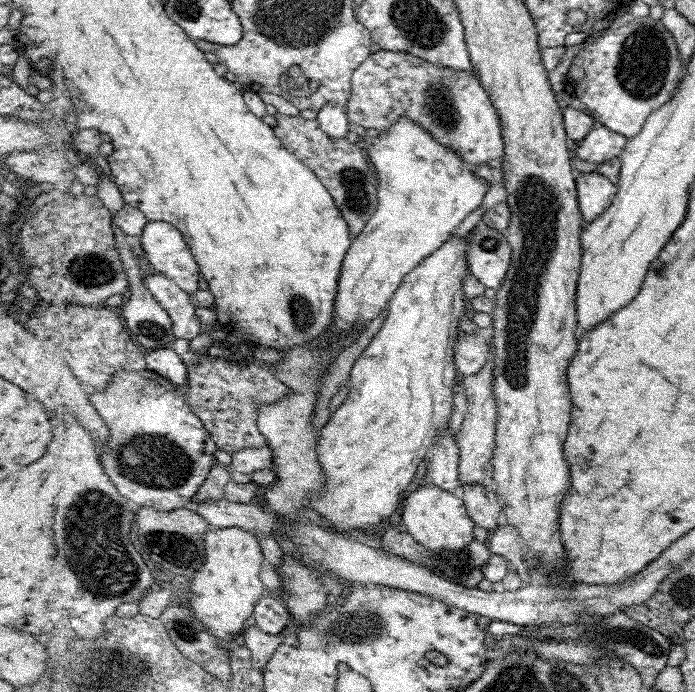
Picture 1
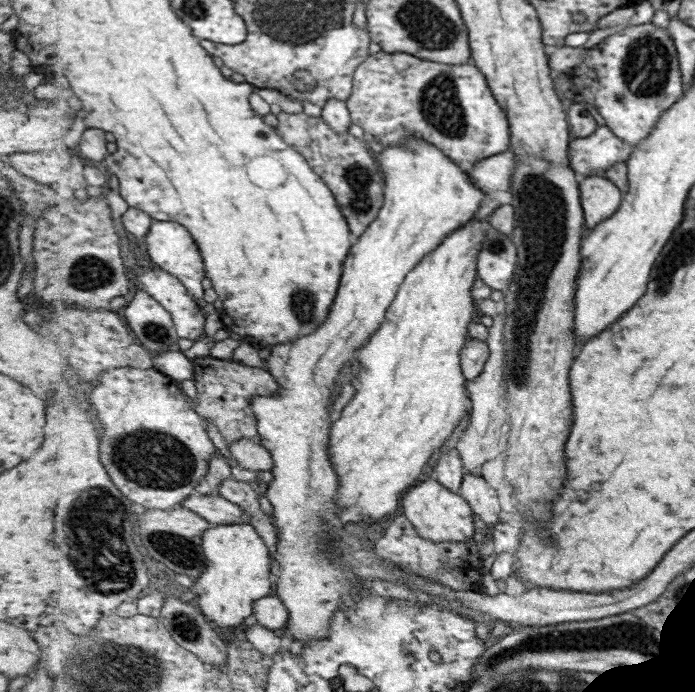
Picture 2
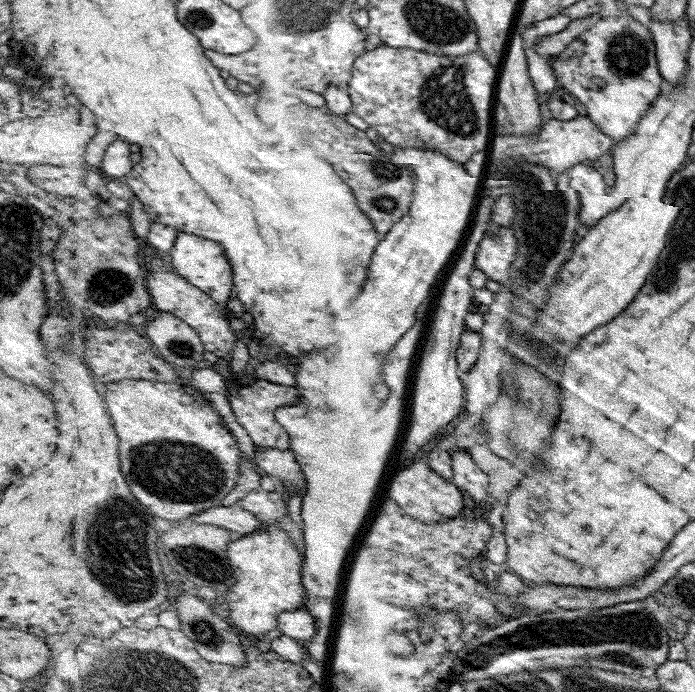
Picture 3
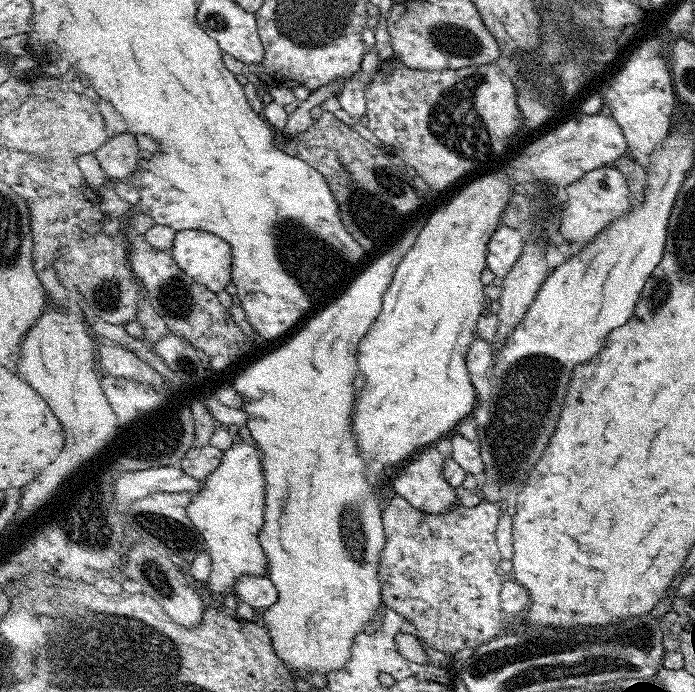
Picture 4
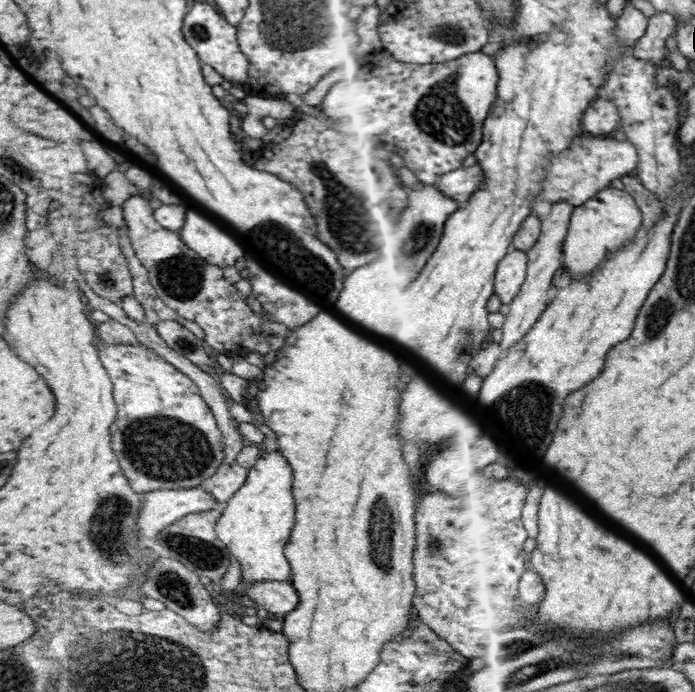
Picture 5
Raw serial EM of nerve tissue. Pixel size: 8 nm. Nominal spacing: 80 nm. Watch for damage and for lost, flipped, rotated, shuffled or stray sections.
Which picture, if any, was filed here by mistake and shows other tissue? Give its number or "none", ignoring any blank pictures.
none

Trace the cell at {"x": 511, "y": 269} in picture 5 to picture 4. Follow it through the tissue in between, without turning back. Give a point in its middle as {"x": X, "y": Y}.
{"x": 505, "y": 250}

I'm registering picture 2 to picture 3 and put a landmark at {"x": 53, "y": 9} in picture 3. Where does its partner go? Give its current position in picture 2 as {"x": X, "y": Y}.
{"x": 55, "y": 0}

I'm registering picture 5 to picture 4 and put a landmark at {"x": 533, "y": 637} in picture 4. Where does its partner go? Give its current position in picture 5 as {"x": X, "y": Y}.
{"x": 549, "y": 624}

